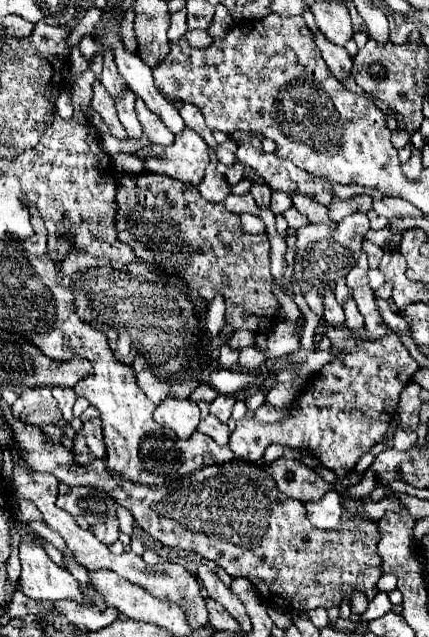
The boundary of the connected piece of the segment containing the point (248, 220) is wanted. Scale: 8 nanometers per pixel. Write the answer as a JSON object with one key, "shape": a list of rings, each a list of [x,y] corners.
{"shape":[[[250,213],[242,215],[242,227],[244,227],[246,233],[258,233],[258,235],[264,233],[264,223],[262,223],[262,219],[256,217],[256,215],[250,215]]]}

